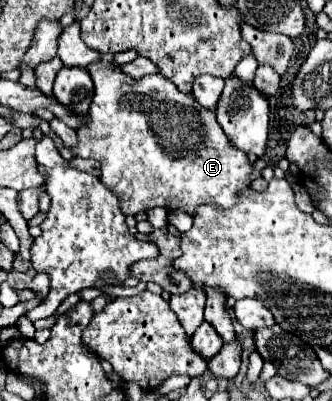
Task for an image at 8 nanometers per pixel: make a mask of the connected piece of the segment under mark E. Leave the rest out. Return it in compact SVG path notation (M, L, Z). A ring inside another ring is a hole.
M104 56L98 64L90 64L86 70L94 80L96 94L84 122L76 130L78 144L70 148L70 152L100 162L100 182L118 194L126 216L136 216L138 212L148 212L156 206L182 210L190 216L194 216L196 208L202 204L232 208L240 200L240 192L250 188L250 174L254 168L246 154L238 152L226 140L226 134L216 122L216 114L202 108L192 94L182 94L172 80L166 80L166 76L160 74L132 78L114 68L110 56Z

